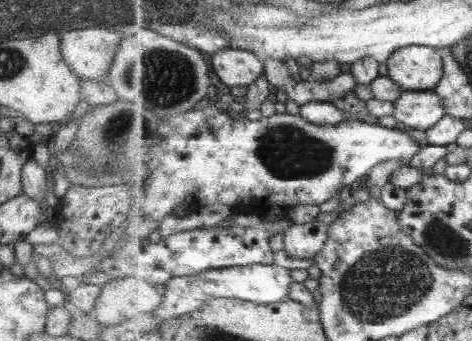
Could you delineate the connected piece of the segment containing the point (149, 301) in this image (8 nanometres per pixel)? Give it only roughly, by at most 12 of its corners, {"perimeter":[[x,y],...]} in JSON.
{"perimeter":[[144,278],[100,287],[92,316],[114,325],[153,313],[162,288]]}

